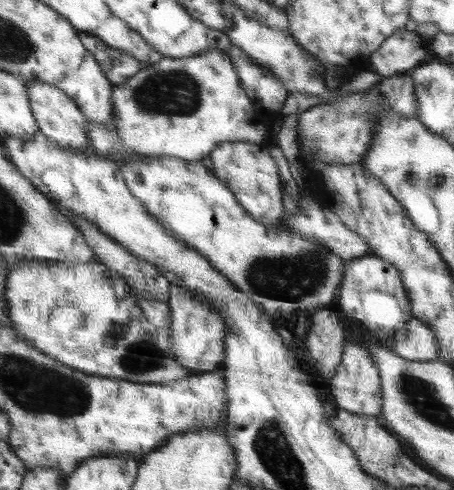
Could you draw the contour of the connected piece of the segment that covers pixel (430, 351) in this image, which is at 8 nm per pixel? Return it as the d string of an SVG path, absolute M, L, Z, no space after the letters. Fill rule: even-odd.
M412 319L404 328L400 328L395 334L395 342L392 350L404 358L410 360L438 360L438 339L434 331L428 327L426 321Z

